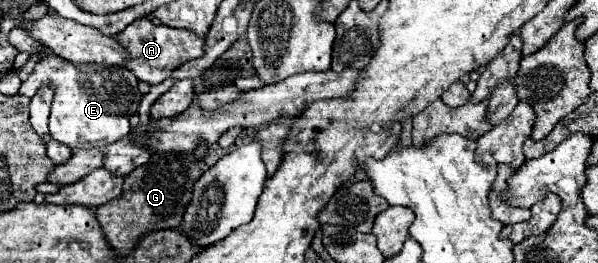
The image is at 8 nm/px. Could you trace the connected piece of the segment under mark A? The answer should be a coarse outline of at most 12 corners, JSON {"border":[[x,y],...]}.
{"border":[[132,22],[114,38],[126,68],[158,84],[204,54],[192,30]]}

